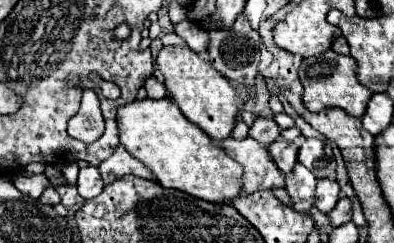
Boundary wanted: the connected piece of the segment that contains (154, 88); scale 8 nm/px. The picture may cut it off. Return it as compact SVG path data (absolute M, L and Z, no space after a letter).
M153 76L145 82L145 90L147 90L147 96L151 100L161 100L165 96L165 86L157 78L153 78Z

